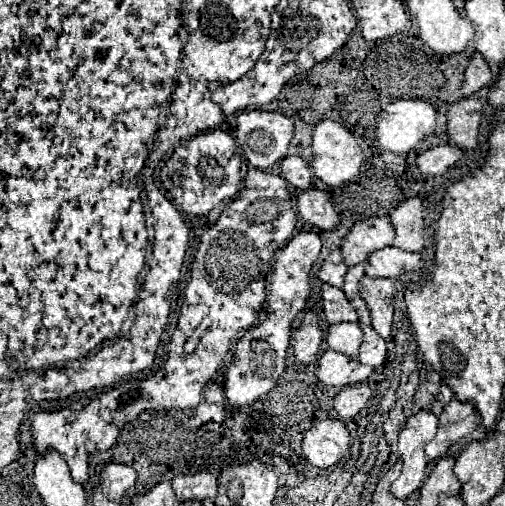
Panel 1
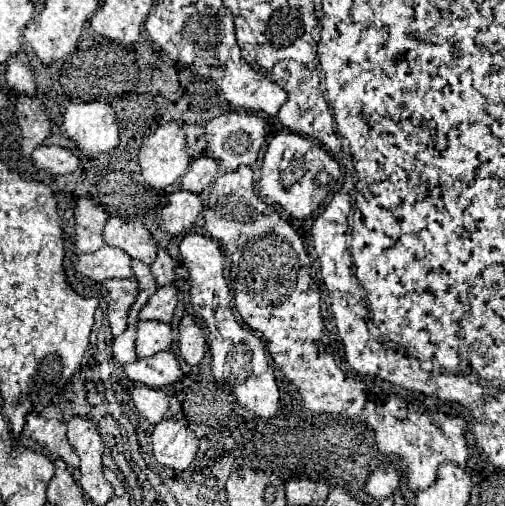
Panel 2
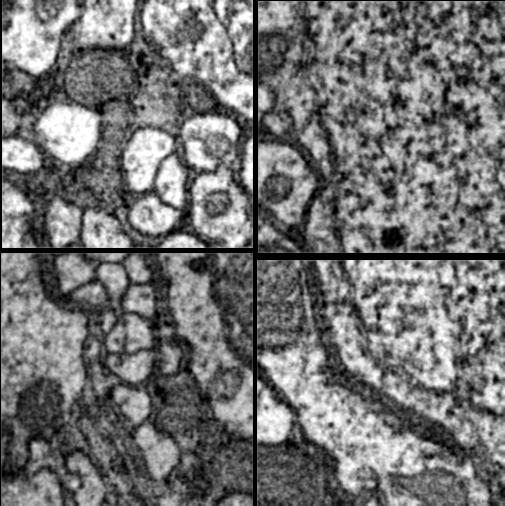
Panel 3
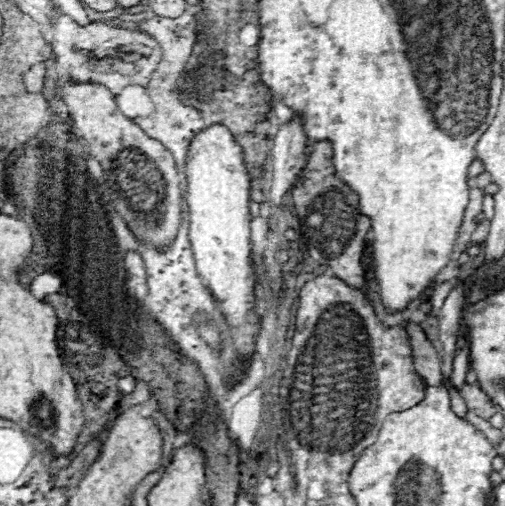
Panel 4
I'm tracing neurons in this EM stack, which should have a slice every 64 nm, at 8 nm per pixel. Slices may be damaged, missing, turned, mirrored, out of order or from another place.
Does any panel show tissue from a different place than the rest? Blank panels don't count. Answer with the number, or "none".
4

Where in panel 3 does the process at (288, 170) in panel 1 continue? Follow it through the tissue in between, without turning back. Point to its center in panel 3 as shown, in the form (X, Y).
(172, 176)

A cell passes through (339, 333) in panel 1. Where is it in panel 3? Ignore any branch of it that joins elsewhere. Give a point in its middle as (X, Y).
(140, 337)

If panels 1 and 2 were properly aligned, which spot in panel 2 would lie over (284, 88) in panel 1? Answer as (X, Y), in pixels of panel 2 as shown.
(220, 88)

